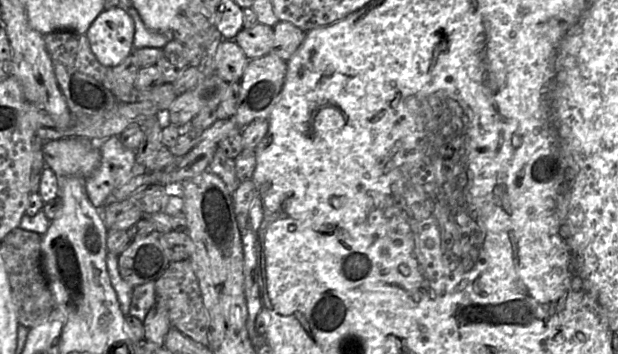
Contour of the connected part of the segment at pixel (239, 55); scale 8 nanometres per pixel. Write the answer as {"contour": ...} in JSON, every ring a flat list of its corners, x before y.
{"contour":[[223,39,216,53,215,73,226,82,238,82,249,61,235,40]]}

